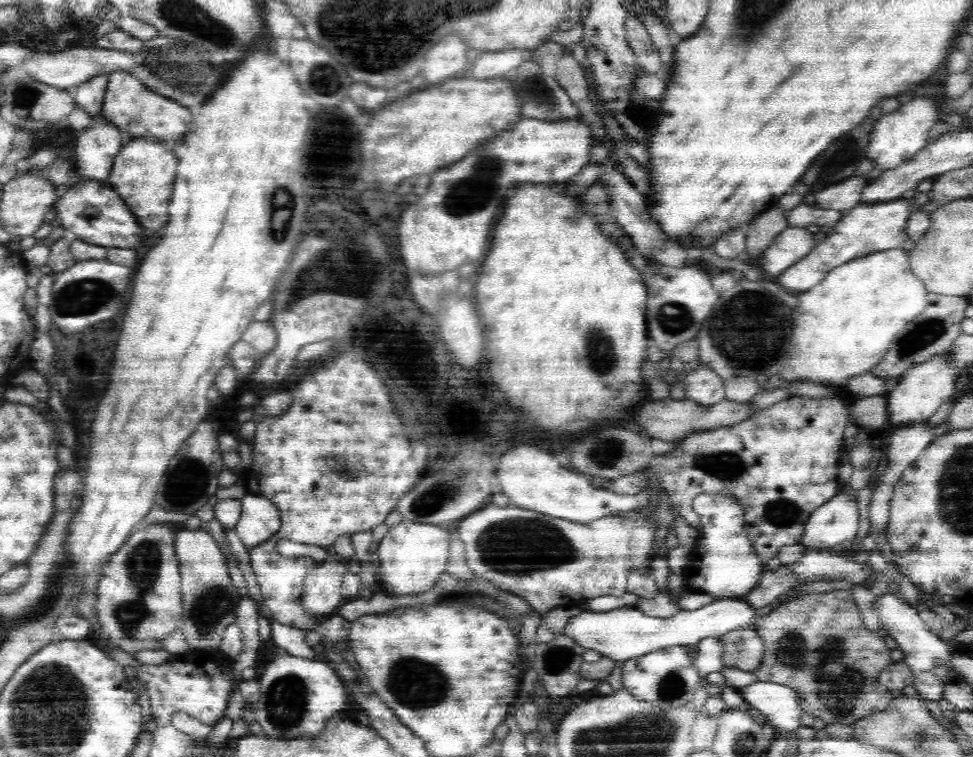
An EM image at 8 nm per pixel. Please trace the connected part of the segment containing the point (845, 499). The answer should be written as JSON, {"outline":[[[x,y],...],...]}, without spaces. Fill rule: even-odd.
{"outline":[[[839,492],[820,505],[804,524],[800,543],[808,549],[828,550],[844,541],[853,541],[859,529],[860,516],[856,496]]]}

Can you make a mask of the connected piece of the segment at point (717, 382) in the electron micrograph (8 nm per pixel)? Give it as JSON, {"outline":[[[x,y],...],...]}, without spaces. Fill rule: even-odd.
{"outline":[[[700,364],[686,374],[685,398],[700,405],[713,405],[725,398],[725,380],[710,367]]]}

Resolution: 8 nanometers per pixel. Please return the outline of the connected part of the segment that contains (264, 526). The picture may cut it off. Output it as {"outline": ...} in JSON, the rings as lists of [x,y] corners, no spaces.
{"outline":[[[246,492],[241,499],[241,518],[234,529],[248,553],[268,542],[280,526],[281,516],[276,503]]]}

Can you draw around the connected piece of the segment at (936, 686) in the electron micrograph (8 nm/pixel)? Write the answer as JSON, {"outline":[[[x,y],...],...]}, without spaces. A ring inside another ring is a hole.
{"outline":[[[885,594],[878,596],[874,605],[885,635],[890,635],[898,642],[899,649],[904,652],[904,663],[914,675],[913,686],[920,698],[926,700],[942,700],[944,685],[950,682],[949,665],[953,658],[952,648],[940,640],[937,633],[930,632],[919,612],[909,606],[899,595]]]}

